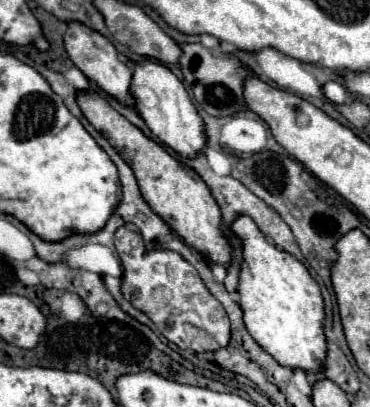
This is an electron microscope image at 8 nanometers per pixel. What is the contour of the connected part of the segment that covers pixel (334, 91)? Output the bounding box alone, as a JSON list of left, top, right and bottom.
[322,82,348,104]

